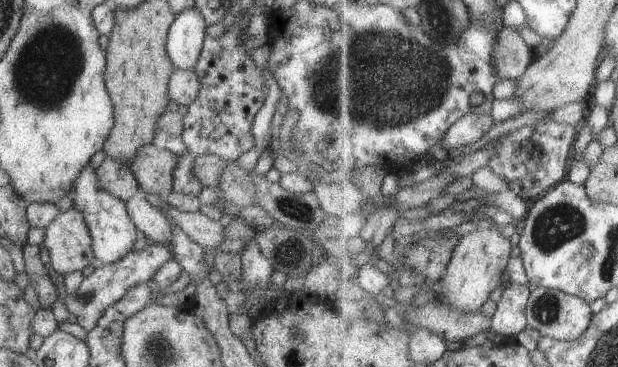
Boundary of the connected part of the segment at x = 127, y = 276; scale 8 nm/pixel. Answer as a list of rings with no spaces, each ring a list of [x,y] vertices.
[[[149,242],[137,252],[129,251],[123,258],[93,269],[91,274],[82,278],[77,290],[75,290],[75,294],[64,296],[63,303],[65,308],[75,316],[76,323],[88,333],[95,328],[97,320],[99,320],[99,317],[109,304],[117,302],[131,286],[147,282],[155,274],[155,270],[165,260],[171,258],[171,254],[172,252],[169,250],[168,245],[163,246],[163,244]]]

